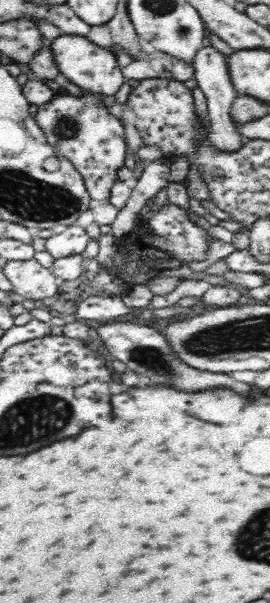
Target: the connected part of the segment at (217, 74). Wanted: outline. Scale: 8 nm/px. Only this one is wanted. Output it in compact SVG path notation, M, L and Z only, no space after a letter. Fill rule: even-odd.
M212 45L203 47L193 58L193 67L195 68L197 86L202 89L207 98L207 116L209 116L209 139L211 144L217 146L219 150L234 152L234 150L238 150L242 146L242 142L246 138L234 129L234 124L232 124L231 120L231 106L239 94L232 84L227 58L228 56L219 52Z

